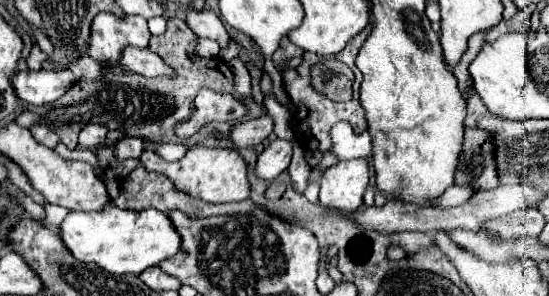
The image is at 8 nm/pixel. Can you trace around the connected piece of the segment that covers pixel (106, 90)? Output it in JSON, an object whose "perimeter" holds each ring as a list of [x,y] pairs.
{"perimeter":[[[168,18],[168,28],[164,32],[172,42],[174,42],[174,48],[170,48],[168,52],[168,64],[176,70],[176,78],[144,78],[140,74],[134,74],[134,72],[126,72],[122,74],[118,66],[104,66],[104,78],[100,82],[74,82],[72,88],[60,96],[54,104],[46,104],[46,106],[26,106],[26,110],[30,112],[36,112],[40,116],[40,124],[50,128],[52,132],[56,132],[62,140],[62,144],[70,150],[76,148],[78,144],[78,134],[80,130],[84,128],[86,122],[98,122],[98,124],[104,124],[108,126],[110,130],[124,130],[126,136],[138,136],[138,138],[146,138],[150,142],[176,142],[174,138],[174,126],[182,120],[186,120],[192,112],[194,112],[194,98],[196,98],[196,92],[200,88],[210,88],[214,92],[234,92],[234,84],[232,84],[232,70],[228,68],[228,64],[220,58],[194,58],[192,60],[192,54],[194,54],[194,46],[196,46],[196,36],[190,32],[188,24],[178,20],[178,18]]]}

